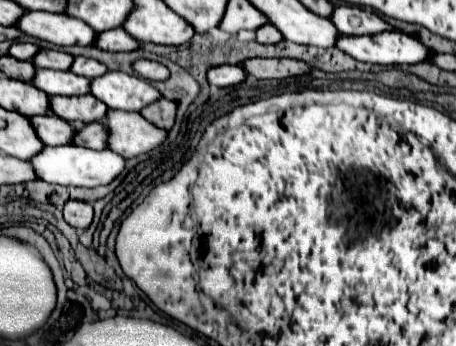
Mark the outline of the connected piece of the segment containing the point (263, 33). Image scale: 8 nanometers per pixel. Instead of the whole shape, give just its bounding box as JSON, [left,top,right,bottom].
[256,24,284,44]

